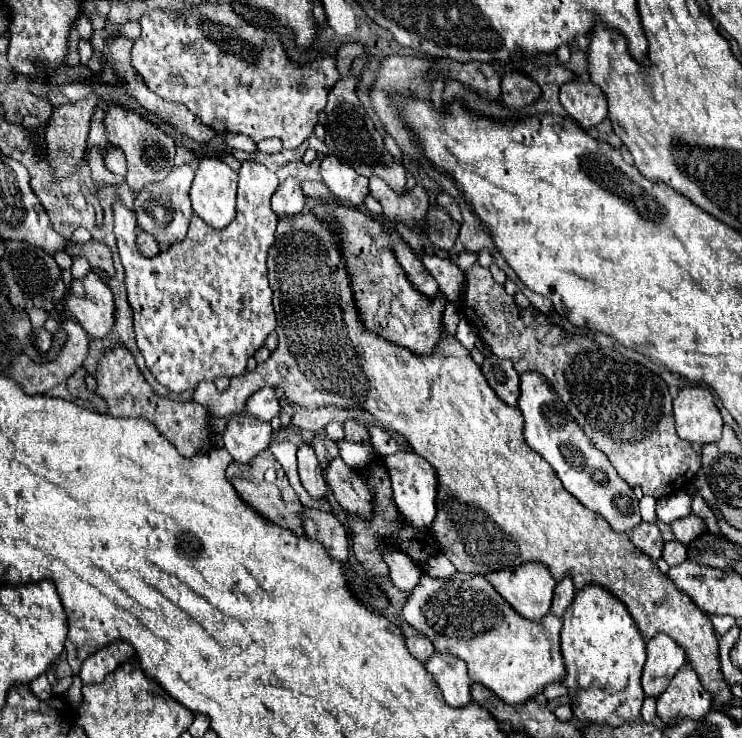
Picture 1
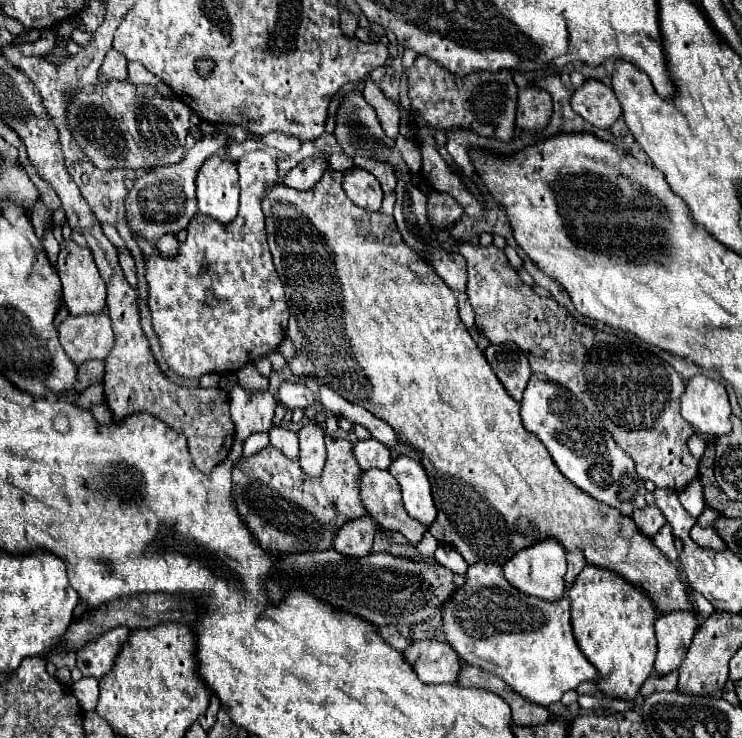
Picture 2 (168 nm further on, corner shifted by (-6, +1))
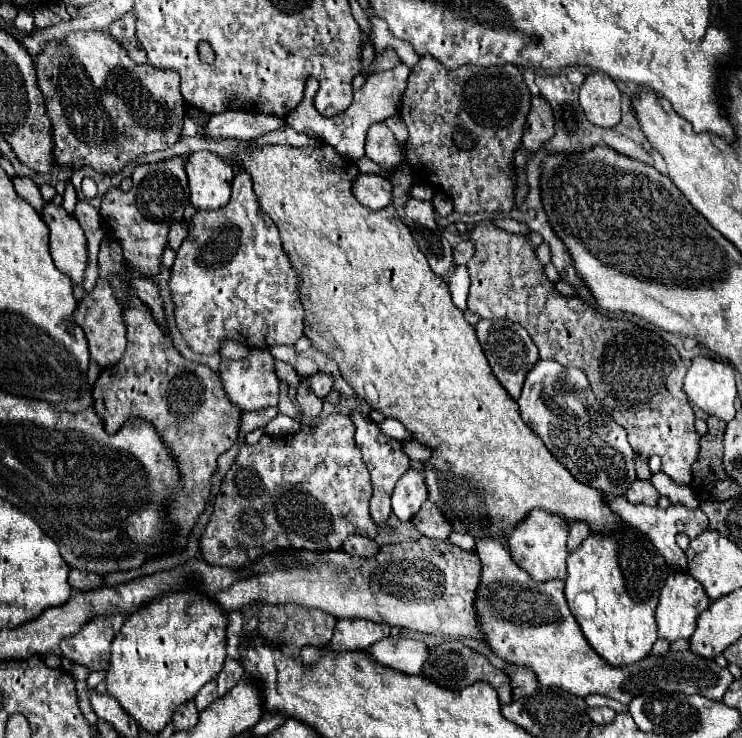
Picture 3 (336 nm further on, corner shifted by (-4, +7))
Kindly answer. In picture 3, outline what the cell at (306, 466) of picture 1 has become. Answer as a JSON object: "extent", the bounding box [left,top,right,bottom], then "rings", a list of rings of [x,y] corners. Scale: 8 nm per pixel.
{"extent":[297,376,323,428],"rings":[[[303,376],[301,378],[301,384],[297,388],[297,402],[301,406],[301,412],[305,414],[305,418],[301,420],[301,426],[303,428],[309,428],[315,424],[321,408],[323,408],[323,400],[317,398],[313,392],[309,392],[309,386],[307,386],[307,378]]]}

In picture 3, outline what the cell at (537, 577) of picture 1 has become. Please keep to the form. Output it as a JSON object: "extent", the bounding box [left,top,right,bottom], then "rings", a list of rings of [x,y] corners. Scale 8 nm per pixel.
{"extent":[507,510,569,580],"rings":[[[533,510],[529,516],[513,528],[513,532],[507,536],[509,552],[515,564],[531,574],[535,580],[565,580],[565,560],[567,560],[567,532],[569,522],[561,514],[545,512],[545,510]]]}

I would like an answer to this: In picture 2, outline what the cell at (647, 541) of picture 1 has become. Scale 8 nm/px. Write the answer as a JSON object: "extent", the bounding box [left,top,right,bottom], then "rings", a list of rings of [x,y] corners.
{"extent":[631,506,667,538],"rings":[[[645,506],[643,510],[635,510],[635,514],[631,518],[639,526],[639,530],[649,538],[653,538],[667,522],[657,506]]]}

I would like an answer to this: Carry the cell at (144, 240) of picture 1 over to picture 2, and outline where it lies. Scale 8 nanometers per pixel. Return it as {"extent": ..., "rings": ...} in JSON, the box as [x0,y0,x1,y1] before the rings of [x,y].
{"extent":[155,234,179,258],"rings":[[[171,234],[159,238],[159,242],[157,242],[155,246],[157,246],[157,250],[159,250],[163,256],[167,256],[167,258],[169,258],[169,256],[175,256],[175,254],[177,254],[177,248],[179,248],[177,238],[171,236]]]}

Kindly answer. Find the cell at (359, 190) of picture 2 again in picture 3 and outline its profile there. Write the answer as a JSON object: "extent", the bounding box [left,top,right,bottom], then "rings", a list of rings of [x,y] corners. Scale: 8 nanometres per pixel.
{"extent":[353,174,393,210],"rings":[[[361,174],[353,186],[355,198],[371,210],[381,210],[389,206],[393,202],[391,192],[393,192],[391,182],[387,178],[373,176],[373,174]]]}

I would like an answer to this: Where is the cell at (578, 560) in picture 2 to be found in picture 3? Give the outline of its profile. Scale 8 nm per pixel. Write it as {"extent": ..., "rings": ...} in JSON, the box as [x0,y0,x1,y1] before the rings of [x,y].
{"extent":[567,520,591,550],"rings":[[[575,520],[575,522],[571,524],[571,528],[569,528],[569,540],[567,540],[569,550],[575,550],[575,548],[589,536],[589,532],[591,532],[589,524],[585,524],[585,522],[581,522],[581,520]]]}

